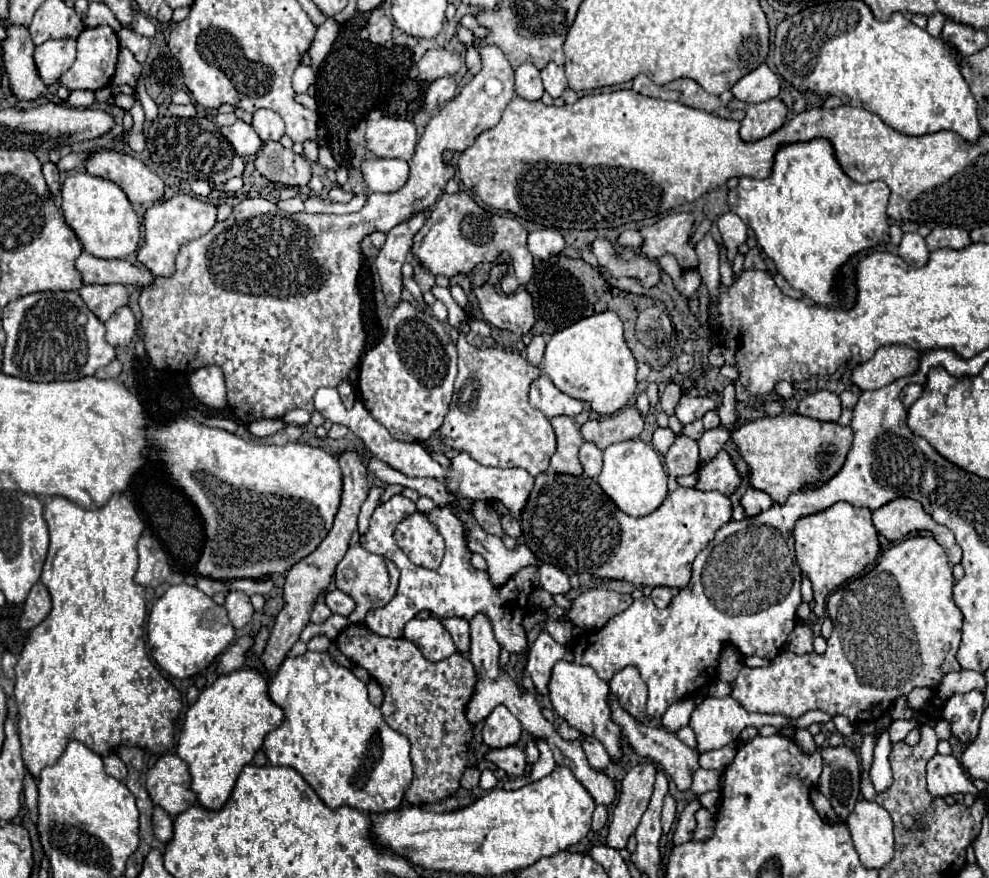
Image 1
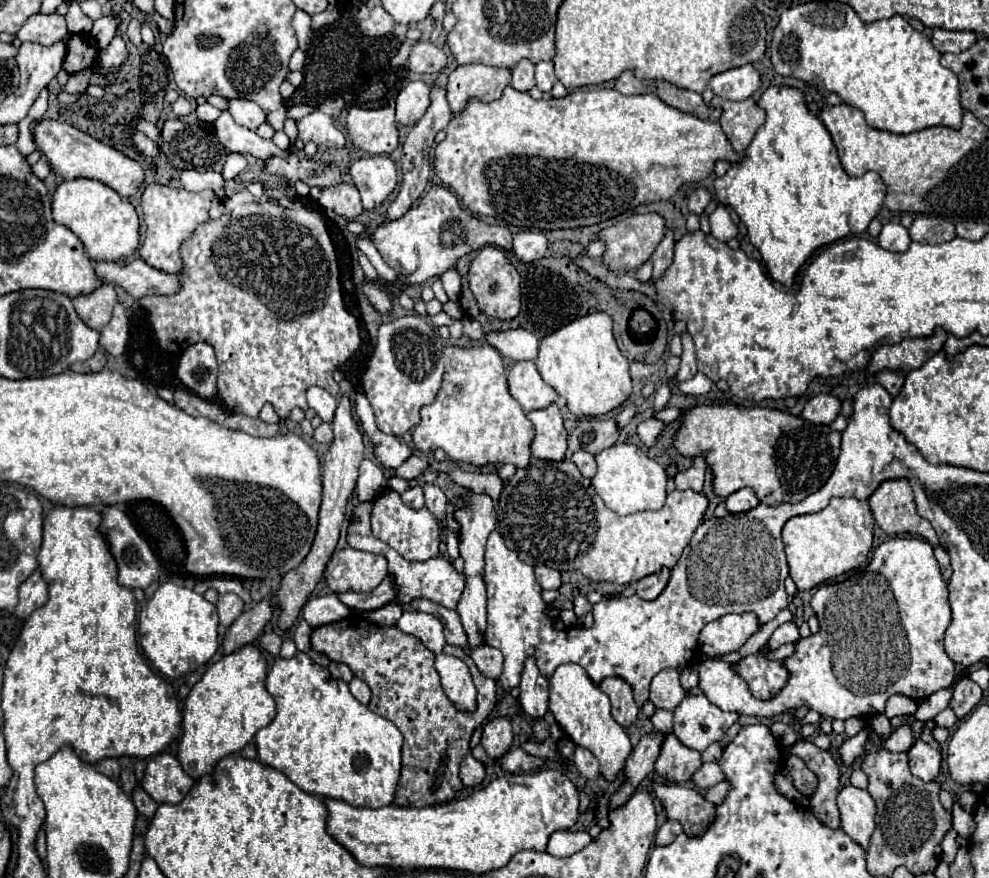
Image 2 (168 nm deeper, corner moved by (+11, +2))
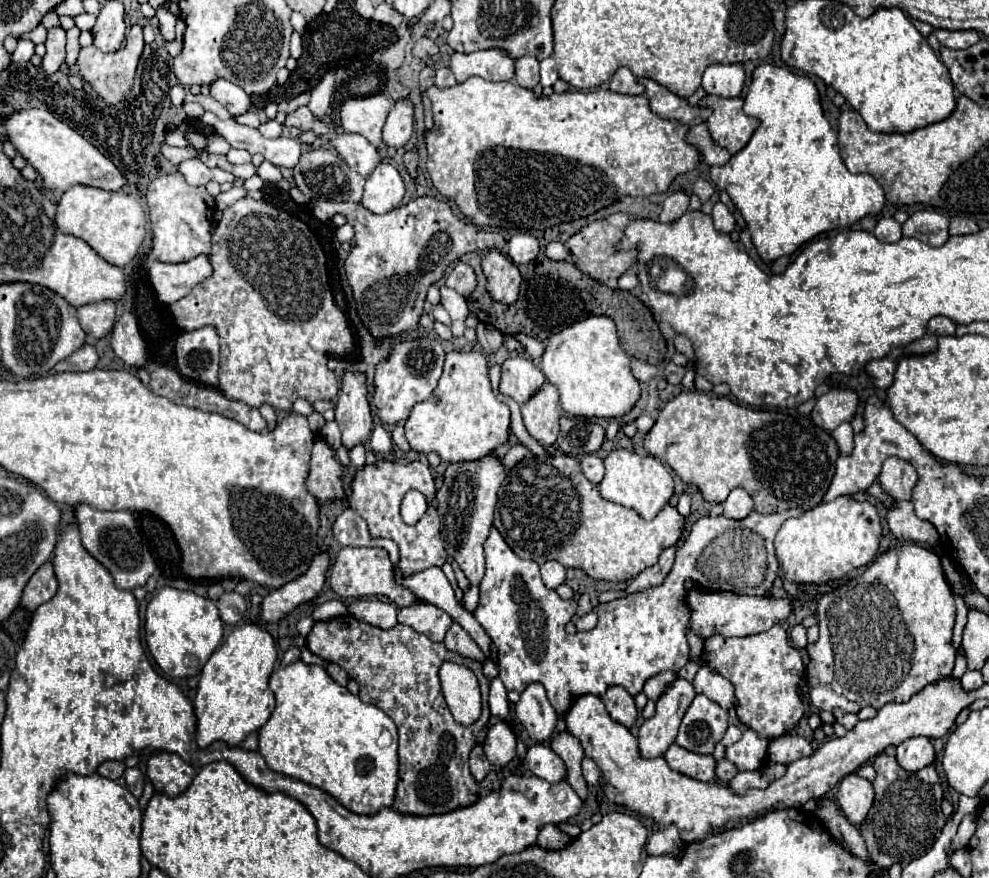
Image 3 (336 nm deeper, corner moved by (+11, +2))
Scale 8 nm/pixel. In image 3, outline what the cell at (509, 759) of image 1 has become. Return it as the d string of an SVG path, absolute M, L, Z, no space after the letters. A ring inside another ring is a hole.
M534 744L532 748L528 748L522 766L530 770L534 776L552 784L564 780L566 776L564 762L550 750L548 744Z

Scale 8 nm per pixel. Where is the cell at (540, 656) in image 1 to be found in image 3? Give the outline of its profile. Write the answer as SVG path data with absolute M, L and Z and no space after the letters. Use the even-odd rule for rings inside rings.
M540 682L530 684L522 692L520 700L514 706L514 712L516 712L518 722L524 726L524 730L528 732L528 736L532 740L544 742L554 732L558 714L554 710L554 706L548 702L546 690Z

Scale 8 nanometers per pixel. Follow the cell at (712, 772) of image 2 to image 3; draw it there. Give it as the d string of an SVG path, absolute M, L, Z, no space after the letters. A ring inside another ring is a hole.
M718 760L716 762L716 780L718 782L730 780L736 772L738 772L738 768L732 762L728 762L728 760Z

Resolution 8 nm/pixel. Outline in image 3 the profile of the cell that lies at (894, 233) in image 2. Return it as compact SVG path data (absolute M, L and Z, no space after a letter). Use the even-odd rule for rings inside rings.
M880 218L874 228L874 236L880 242L898 242L902 238L902 226L894 218Z

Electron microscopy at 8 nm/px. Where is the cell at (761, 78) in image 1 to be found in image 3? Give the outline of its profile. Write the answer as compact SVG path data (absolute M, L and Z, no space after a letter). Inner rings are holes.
M714 64L708 66L702 78L702 88L708 94L722 98L736 98L744 88L746 72L742 64Z

